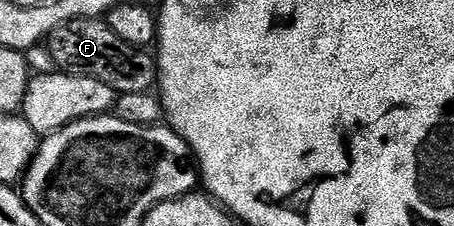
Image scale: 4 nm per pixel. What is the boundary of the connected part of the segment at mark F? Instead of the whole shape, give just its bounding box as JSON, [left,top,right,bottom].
[45,17,157,94]

